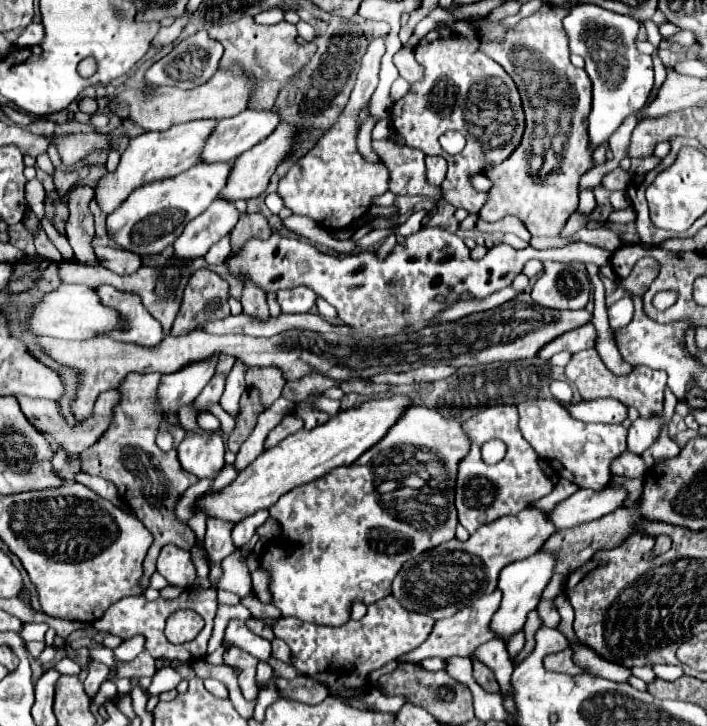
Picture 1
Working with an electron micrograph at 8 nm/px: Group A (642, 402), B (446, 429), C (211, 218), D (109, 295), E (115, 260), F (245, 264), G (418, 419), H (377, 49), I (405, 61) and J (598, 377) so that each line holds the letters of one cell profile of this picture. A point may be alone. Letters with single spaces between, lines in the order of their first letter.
A J
B G
C
D
E
F
H
I

